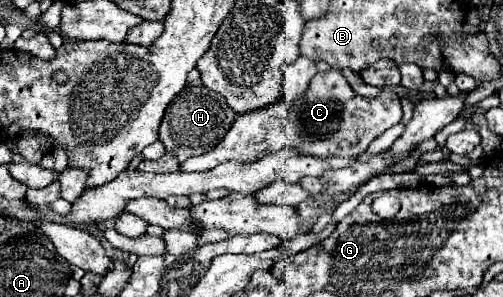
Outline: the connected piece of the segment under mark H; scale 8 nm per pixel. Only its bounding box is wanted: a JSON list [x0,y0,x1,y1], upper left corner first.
[160,85,236,163]

